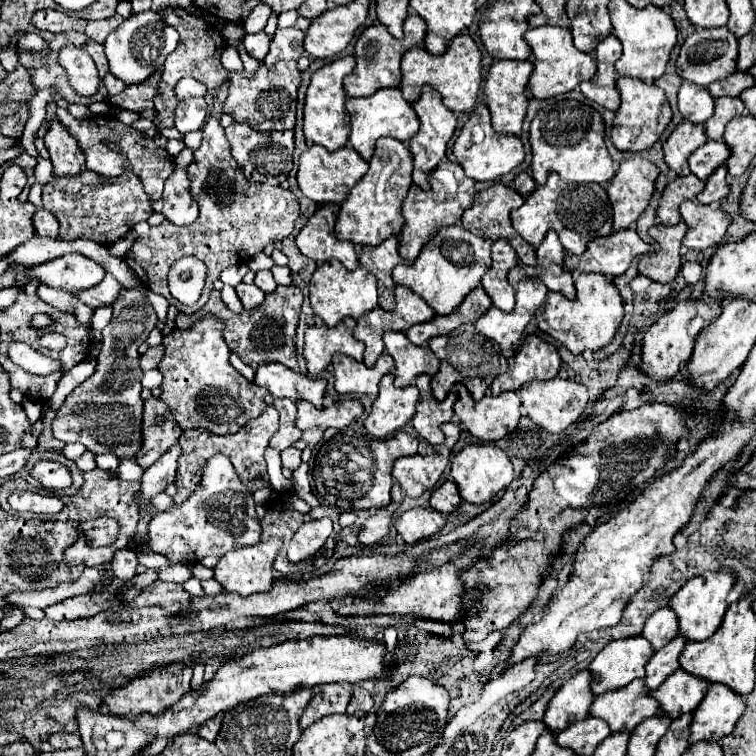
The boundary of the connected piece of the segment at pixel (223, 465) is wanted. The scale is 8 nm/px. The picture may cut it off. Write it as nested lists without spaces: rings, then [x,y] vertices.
[[[213,455],[203,469],[203,481],[201,485],[195,489],[195,493],[183,503],[183,505],[175,505],[169,511],[157,513],[151,523],[149,523],[149,537],[151,543],[149,547],[157,553],[167,555],[171,561],[179,561],[185,559],[189,563],[197,563],[201,561],[205,555],[215,555],[215,557],[223,557],[225,553],[233,551],[233,549],[243,549],[243,547],[251,547],[259,543],[261,537],[261,525],[259,519],[255,515],[255,503],[253,503],[253,493],[237,479],[237,473],[231,465],[231,461],[225,455]]]

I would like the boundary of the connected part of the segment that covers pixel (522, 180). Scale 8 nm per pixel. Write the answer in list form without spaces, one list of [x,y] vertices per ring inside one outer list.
[[[521,171],[521,173],[515,177],[513,185],[515,185],[517,193],[519,193],[523,199],[527,199],[527,197],[537,189],[537,183],[533,181],[533,177],[531,177],[527,171]]]

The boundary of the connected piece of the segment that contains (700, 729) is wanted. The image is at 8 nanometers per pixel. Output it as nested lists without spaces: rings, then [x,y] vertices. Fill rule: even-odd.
[[[709,685],[707,695],[693,713],[691,743],[719,741],[729,735],[745,713],[745,699],[731,693],[727,685]]]

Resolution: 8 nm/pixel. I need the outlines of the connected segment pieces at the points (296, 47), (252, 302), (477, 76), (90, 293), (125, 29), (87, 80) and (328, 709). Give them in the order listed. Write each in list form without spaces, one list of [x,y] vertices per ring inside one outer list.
[[[287,27],[287,29],[277,29],[275,37],[271,39],[271,47],[267,57],[263,59],[267,67],[271,67],[277,61],[289,61],[289,59],[299,59],[303,57],[303,37],[305,33],[297,27]]]
[[[239,283],[239,285],[235,287],[235,291],[237,291],[237,295],[239,295],[239,299],[241,299],[241,303],[243,303],[245,309],[255,309],[255,307],[259,307],[259,305],[263,303],[263,299],[265,299],[265,293],[263,293],[257,285]]]
[[[469,33],[457,35],[451,43],[445,55],[431,55],[427,53],[427,49],[423,47],[413,47],[409,49],[403,59],[401,59],[401,91],[403,97],[413,103],[419,99],[421,87],[423,85],[431,85],[433,89],[437,89],[443,95],[443,103],[453,111],[453,113],[465,113],[471,111],[477,103],[479,97],[479,89],[481,89],[481,49],[477,47],[477,43],[473,41],[473,37]]]
[[[107,273],[105,279],[99,285],[95,285],[91,289],[85,289],[83,293],[77,293],[77,297],[85,305],[89,305],[89,307],[95,309],[99,305],[111,305],[117,299],[119,291],[121,291],[119,281],[115,281],[115,277],[111,277],[111,273]]]
[[[147,11],[135,17],[129,17],[119,29],[115,29],[107,39],[105,39],[105,55],[109,61],[109,71],[121,79],[125,85],[141,85],[143,81],[149,79],[151,73],[163,67],[165,57],[177,47],[179,35],[177,31],[167,25],[159,13]]]
[[[75,45],[63,47],[59,57],[61,57],[61,65],[69,73],[71,87],[85,97],[95,95],[99,89],[99,75],[93,59],[85,51],[77,49]]]
[[[343,683],[321,685],[317,689],[317,695],[313,697],[313,701],[305,707],[305,711],[299,719],[299,727],[307,729],[311,723],[319,721],[325,715],[345,713],[349,699],[351,699],[351,689],[347,685],[343,685]]]

